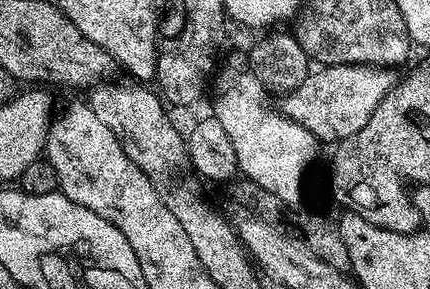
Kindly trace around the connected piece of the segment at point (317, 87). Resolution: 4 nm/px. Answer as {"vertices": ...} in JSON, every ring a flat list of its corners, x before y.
{"vertices":[[331,64,321,66,293,91,284,93,280,111,294,120,318,141,340,142,354,136,371,118,375,106,389,93,395,83,389,68,368,64]]}

